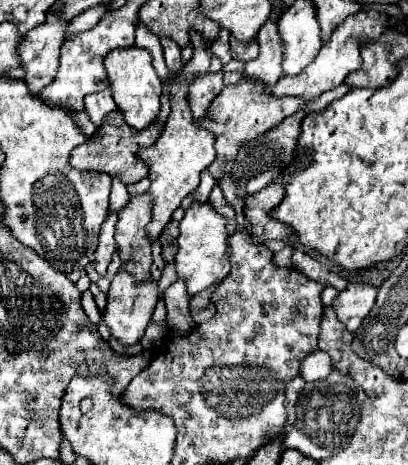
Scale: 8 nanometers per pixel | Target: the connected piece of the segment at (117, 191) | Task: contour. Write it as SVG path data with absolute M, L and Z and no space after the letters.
M112 182L112 194L110 194L110 208L114 212L120 212L120 208L124 208L124 204L128 204L128 190L122 182Z

